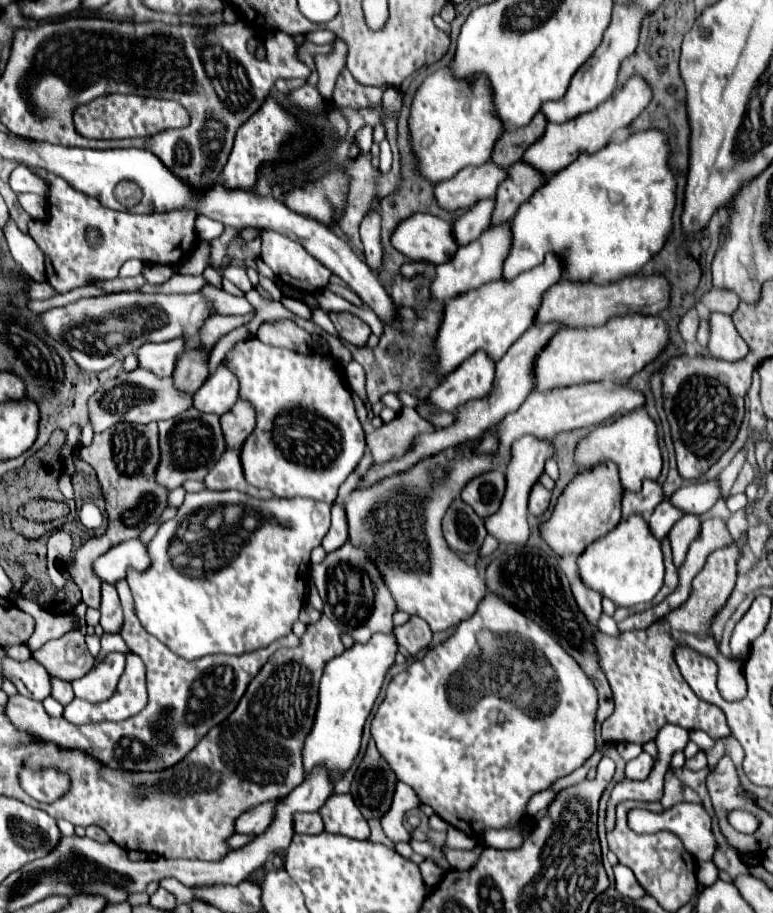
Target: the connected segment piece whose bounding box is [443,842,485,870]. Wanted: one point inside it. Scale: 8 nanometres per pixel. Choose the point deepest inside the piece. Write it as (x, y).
(459, 859)

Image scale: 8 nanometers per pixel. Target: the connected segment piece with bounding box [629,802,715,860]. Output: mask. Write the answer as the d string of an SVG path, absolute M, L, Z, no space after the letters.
M681 802L681 804L675 804L673 808L665 810L663 814L653 814L647 810L631 810L629 812L629 826L639 834L649 834L649 832L657 832L657 830L671 830L673 834L679 836L685 850L689 854L693 854L695 860L711 860L713 850L715 850L715 838L711 834L711 818L703 810L701 804Z

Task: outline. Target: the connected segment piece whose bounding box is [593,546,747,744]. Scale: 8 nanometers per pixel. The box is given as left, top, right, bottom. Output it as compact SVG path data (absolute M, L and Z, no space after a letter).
M723 548L723 550L715 550L707 556L707 562L703 566L703 570L695 576L693 580L693 592L689 596L685 604L681 604L679 608L675 608L673 612L669 612L665 618L661 618L659 622L655 622L651 628L647 628L645 632L621 632L615 637L608 636L601 632L596 632L593 638L593 646L597 652L597 660L599 666L603 670L603 674L609 678L609 686L613 690L615 696L615 710L613 714L603 722L603 740L605 742L635 742L635 744L645 744L649 740L655 740L657 732L665 726L665 724L677 724L685 730L703 730L707 732L713 740L719 740L723 736L729 736L731 730L727 728L725 722L725 714L719 706L703 702L701 698L695 696L695 692L691 690L691 686L687 684L687 680L683 678L681 672L675 672L675 648L679 648L681 644L687 648L693 648L695 652L709 656L711 660L717 662L719 668L719 692L727 701L737 701L745 698L747 694L747 684L743 671L741 671L742 663L739 660L731 660L719 654L719 650L715 648L713 638L709 636L709 618L715 614L715 606L723 606L735 586L735 574L737 574L737 560L741 556L739 548Z

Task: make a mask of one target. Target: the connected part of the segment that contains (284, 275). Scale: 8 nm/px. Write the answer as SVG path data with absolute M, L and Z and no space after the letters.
M261 230L261 258L283 284L301 292L325 288L331 276L331 270L307 254L299 242L275 232Z

